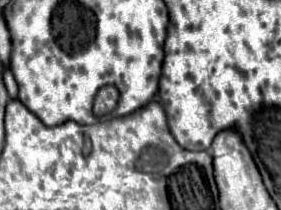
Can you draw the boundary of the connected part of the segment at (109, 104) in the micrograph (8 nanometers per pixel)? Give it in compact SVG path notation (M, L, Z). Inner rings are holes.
M110 85L101 88L94 100L94 114L98 117L110 114L117 106L118 99L119 92L116 87Z

